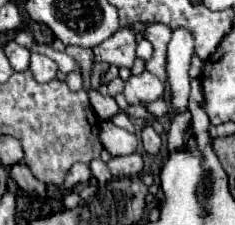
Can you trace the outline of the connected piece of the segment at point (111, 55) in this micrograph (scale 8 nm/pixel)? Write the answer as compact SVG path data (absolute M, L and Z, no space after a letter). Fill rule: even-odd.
M125 26L121 30L117 30L111 38L107 38L107 42L99 44L97 48L93 48L97 62L107 62L107 64L115 64L115 66L127 66L131 68L133 60L135 60L135 48L137 48L137 40L135 40L135 30L133 26Z

